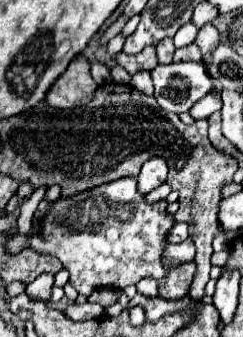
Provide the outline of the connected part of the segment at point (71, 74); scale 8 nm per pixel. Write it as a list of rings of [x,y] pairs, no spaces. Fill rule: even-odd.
[[[79,54],[59,76],[59,80],[51,86],[51,92],[47,94],[47,104],[61,110],[79,108],[93,100],[97,88],[97,82],[89,74],[87,58]]]

